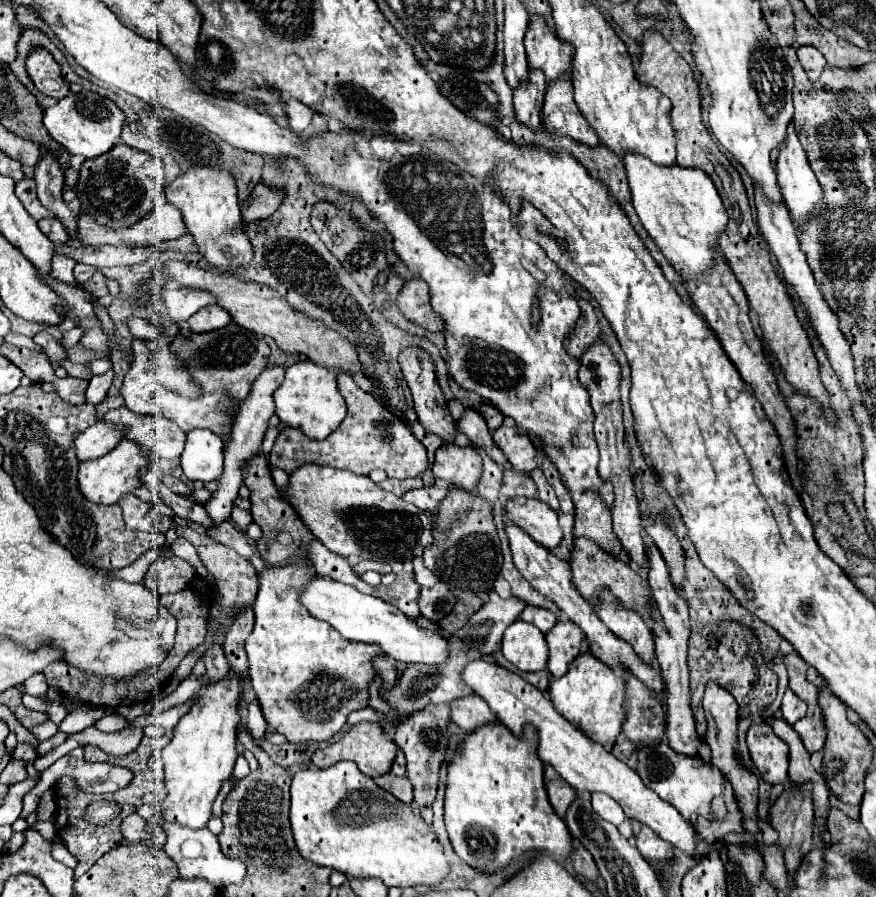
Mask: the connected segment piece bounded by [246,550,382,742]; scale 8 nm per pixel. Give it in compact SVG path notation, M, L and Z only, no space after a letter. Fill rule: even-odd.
M302 550L290 564L264 568L258 572L258 596L254 602L254 630L246 640L246 654L250 664L250 680L252 688L260 700L264 718L270 728L284 734L288 742L322 742L330 740L344 724L346 716L354 710L362 710L368 706L368 680L376 674L372 670L372 658L380 656L382 650L374 644L358 644L342 638L330 624L310 616L306 608L302 608L302 588L310 584L310 580L322 578L314 572L314 566L308 554Z

